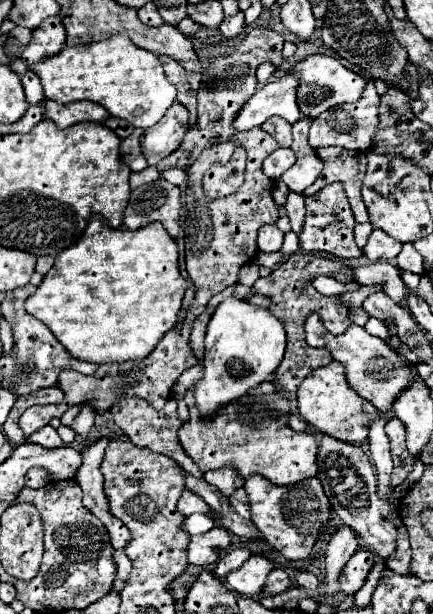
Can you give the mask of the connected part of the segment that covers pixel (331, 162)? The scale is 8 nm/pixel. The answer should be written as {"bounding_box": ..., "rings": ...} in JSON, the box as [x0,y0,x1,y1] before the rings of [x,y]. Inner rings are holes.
{"bounding_box":[303,148,367,222],"rings":[[[321,148],[319,156],[323,158],[325,166],[313,186],[309,186],[303,196],[313,196],[331,182],[343,182],[351,210],[357,222],[367,222],[367,208],[361,198],[361,184],[365,176],[365,152],[353,152],[345,148]]]}

